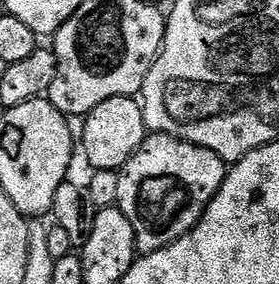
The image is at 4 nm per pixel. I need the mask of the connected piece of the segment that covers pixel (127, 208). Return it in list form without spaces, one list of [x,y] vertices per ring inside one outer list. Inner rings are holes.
[[[151,133],[147,136],[140,149],[123,164],[118,175],[120,192],[116,205],[124,212],[124,216],[128,216],[132,232],[136,232],[138,254],[151,254],[160,248],[168,248],[173,242],[183,238],[201,220],[203,212],[216,196],[222,181],[226,179],[227,169],[227,163],[208,148],[200,148],[167,134]]]

